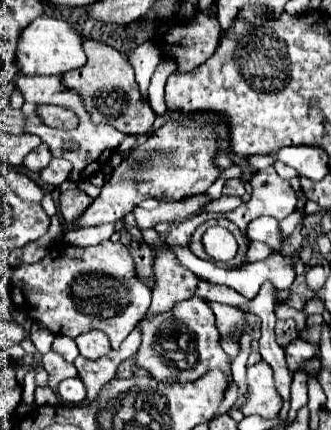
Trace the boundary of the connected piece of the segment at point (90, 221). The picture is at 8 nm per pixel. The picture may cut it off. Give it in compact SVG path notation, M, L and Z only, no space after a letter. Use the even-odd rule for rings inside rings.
M172 122L164 124L162 128L154 130L144 144L130 150L130 154L122 160L122 164L112 172L112 178L102 186L100 196L94 198L94 202L86 208L86 212L76 220L76 228L100 226L106 222L116 224L120 218L130 214L134 206L138 206L142 200L148 200L148 198L160 198L160 200L170 202L170 200L182 200L194 194L204 194L220 174L220 170L212 164L214 152L216 152L216 136L212 132L184 128Z

